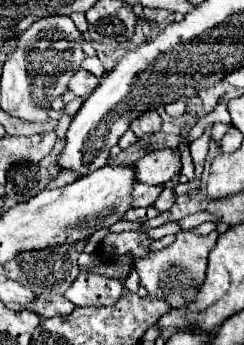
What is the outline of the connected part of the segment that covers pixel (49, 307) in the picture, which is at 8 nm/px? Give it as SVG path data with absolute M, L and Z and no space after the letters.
M38 295L34 301L34 311L42 317L64 317L76 309L66 297L62 295Z

